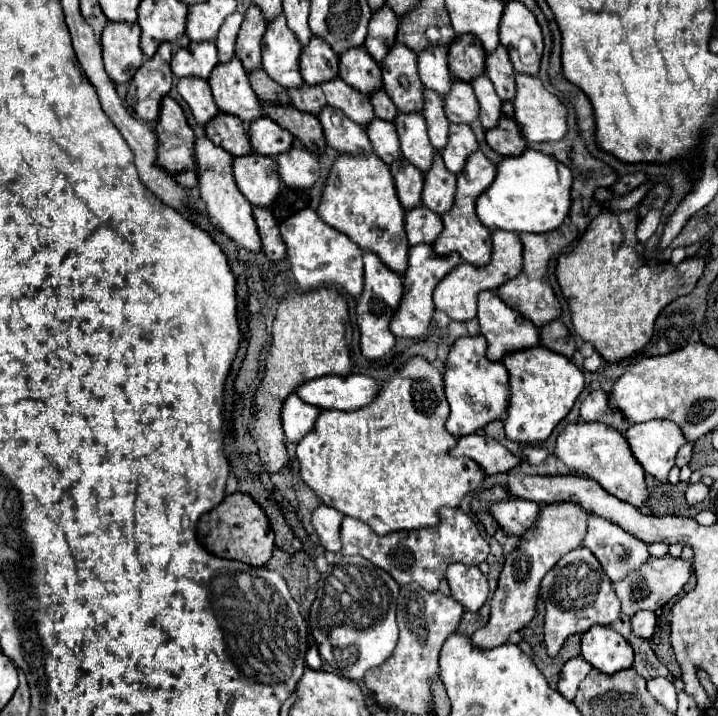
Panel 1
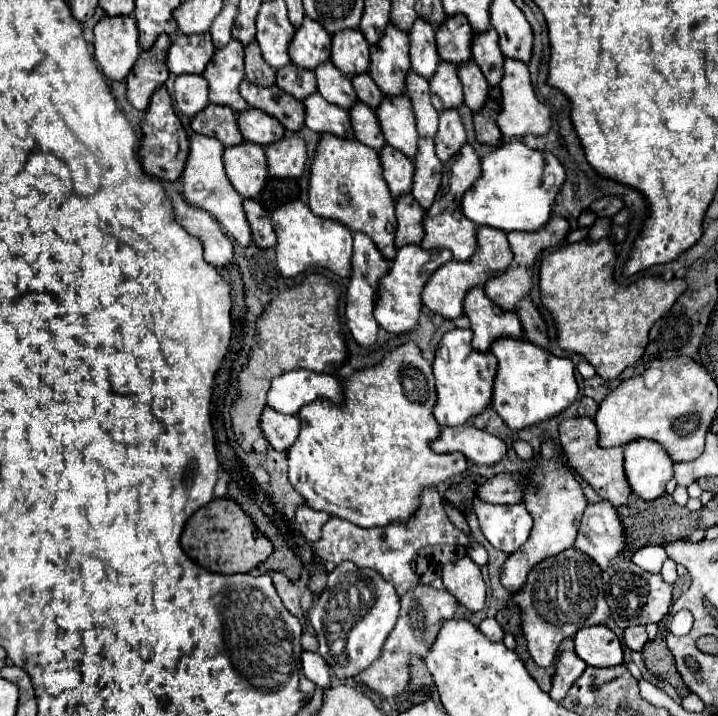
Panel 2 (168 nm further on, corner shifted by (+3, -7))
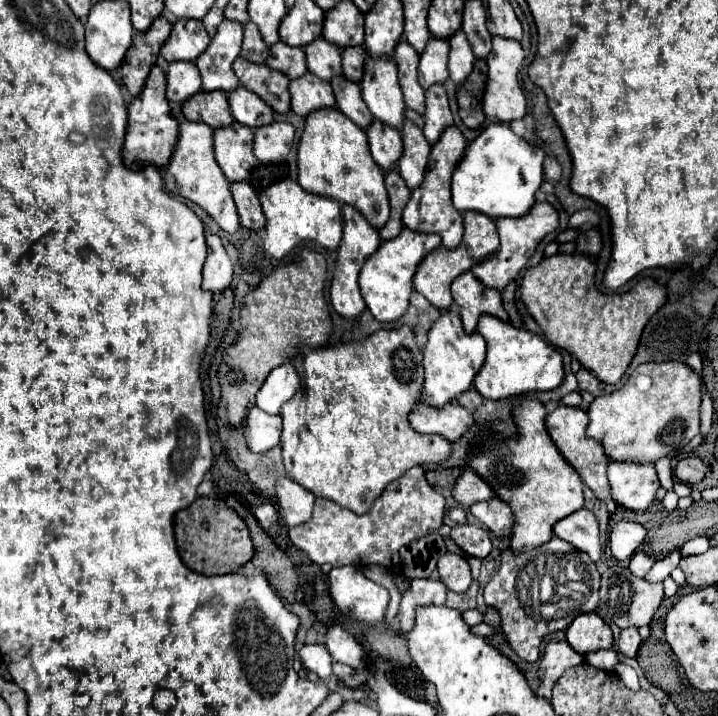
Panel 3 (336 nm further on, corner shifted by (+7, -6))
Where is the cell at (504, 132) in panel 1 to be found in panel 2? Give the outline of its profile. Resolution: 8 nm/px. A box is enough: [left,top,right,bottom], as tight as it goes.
[473,87,501,145]

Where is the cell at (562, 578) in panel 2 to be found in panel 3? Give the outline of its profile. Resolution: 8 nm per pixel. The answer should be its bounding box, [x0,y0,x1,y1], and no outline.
[485,538,601,662]

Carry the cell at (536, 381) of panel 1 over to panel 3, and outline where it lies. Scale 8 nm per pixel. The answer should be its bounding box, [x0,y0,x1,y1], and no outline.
[475,316,565,400]

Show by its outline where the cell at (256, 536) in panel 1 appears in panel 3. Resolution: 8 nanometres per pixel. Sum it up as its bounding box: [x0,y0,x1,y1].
[175,496,255,576]

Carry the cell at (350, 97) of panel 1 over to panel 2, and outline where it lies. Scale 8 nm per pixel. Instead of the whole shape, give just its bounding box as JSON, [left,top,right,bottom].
[315,61,357,109]

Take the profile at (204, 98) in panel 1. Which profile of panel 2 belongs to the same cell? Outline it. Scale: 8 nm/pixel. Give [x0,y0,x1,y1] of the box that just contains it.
[173,75,209,117]

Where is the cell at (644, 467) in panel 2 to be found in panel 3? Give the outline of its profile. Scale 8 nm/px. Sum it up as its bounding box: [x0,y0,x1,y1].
[607,460,661,510]

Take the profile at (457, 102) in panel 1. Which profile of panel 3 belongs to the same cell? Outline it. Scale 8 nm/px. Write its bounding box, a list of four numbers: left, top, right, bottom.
[419,36,449,90]

